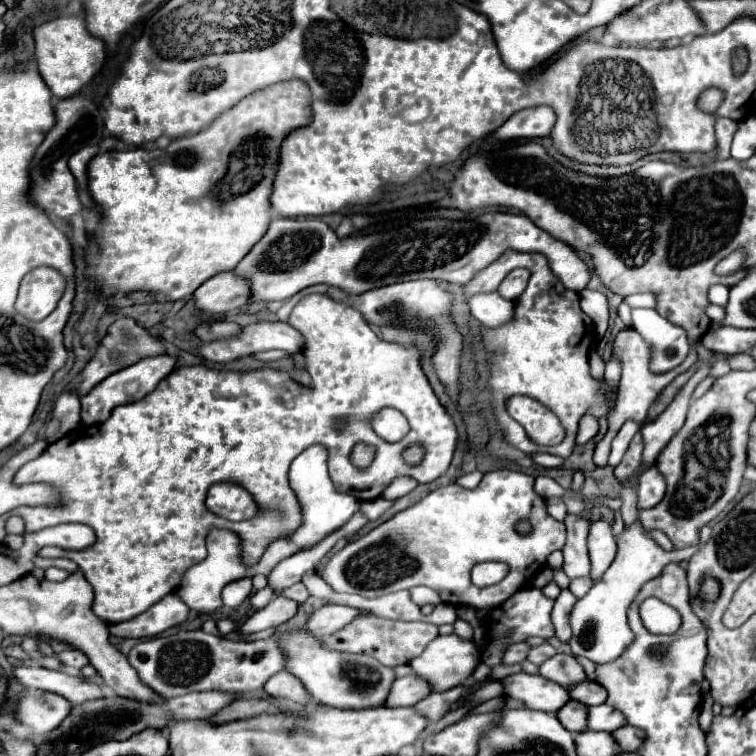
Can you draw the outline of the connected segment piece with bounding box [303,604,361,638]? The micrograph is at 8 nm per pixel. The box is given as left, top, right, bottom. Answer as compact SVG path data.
M327 604L317 610L313 610L303 626L303 630L311 632L317 638L329 636L335 630L341 630L341 626L349 624L361 610L349 608L349 606L337 606L337 604Z

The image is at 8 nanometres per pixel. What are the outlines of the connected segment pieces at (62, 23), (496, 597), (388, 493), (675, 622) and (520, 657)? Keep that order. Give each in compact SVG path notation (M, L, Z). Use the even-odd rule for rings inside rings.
M59 16L51 22L41 24L33 30L35 38L35 56L39 72L49 86L55 100L75 96L83 86L87 86L101 70L105 60L105 48L99 38L93 38L81 16Z
M495 470L495 472L487 472L475 490L461 488L459 484L441 486L435 492L427 494L415 506L395 514L389 522L391 528L385 526L387 538L383 538L383 542L353 540L345 544L339 552L335 552L329 558L329 562L321 570L321 578L329 582L333 578L335 592L349 592L349 594L359 594L365 598L377 598L377 596L397 592L397 590L409 590L413 586L429 586L435 592L439 592L443 602L449 602L453 606L473 606L475 610L493 608L505 602L505 598L515 594L523 584L527 584L527 570L529 570L529 580L531 580L543 568L543 564L547 562L547 556L553 550L561 550L565 546L565 524L557 522L555 518L547 514L547 508L543 508L545 500L533 490L533 482L535 478L523 472ZM519 522L529 522L531 532L529 534L517 532ZM485 560L507 562L509 574L499 584L477 588L471 582L469 572L477 562L485 562Z
M409 476L395 478L395 480L385 488L383 498L387 498L387 500L397 500L397 498L409 494L415 486L417 486L417 480L415 480L415 478L409 478Z
M647 598L641 604L639 614L651 634L675 634L681 626L679 612L669 604L661 604L659 598Z
M525 642L511 644L511 646L507 648L505 656L503 656L503 664L505 664L505 666L511 666L511 664L519 664L519 662L523 662L525 656L527 656L527 650L529 650L529 646L527 646Z

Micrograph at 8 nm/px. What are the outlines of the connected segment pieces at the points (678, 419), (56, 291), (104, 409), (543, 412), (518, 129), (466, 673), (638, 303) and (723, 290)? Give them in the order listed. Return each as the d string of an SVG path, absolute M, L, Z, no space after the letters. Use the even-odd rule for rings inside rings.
M703 360L703 366L699 368L699 372L683 386L683 390L675 396L675 400L667 406L667 410L661 416L657 416L657 420L653 420L651 424L645 424L641 428L641 436L643 436L643 444L645 444L645 450L641 456L641 466L651 468L655 464L657 454L667 446L667 442L673 438L673 434L683 426L685 414L689 408L689 400L691 400L691 392L705 378L705 366L709 368L707 360Z
M35 268L21 280L15 310L27 320L39 322L57 306L65 288L65 280L53 268Z
M155 356L155 358L143 358L135 366L129 366L125 370L119 370L119 372L107 376L89 394L85 394L81 398L81 422L85 426L105 422L109 418L109 414L113 412L115 406L131 404L135 400L141 400L149 392L153 392L155 386L173 370L173 366L175 366L175 360L171 356Z
M511 396L507 402L507 412L513 420L517 420L533 438L533 442L543 444L543 446L553 446L561 442L563 438L563 428L559 420L553 416L551 410L545 406L539 406L537 400L529 396Z
M533 106L519 110L513 114L497 132L493 132L499 140L513 140L513 138L539 138L547 136L555 124L555 112L549 106Z
M457 634L437 636L433 642L429 642L429 646L423 650L421 656L417 656L417 658L413 658L413 662L409 662L413 672L423 676L433 686L435 692L445 692L453 686L461 686L461 684L469 682L471 674L475 672L475 668L479 664L481 664L481 648L477 646L477 642L463 640Z
M633 294L625 298L625 304L631 308L655 308L653 294Z
M717 284L717 286L713 286L709 292L711 292L709 298L711 298L713 304L719 304L719 306L725 306L725 304L727 304L727 298L729 298L729 288L727 288L727 286Z

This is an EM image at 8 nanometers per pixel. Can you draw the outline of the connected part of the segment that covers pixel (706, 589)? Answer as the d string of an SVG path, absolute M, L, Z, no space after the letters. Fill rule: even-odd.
M705 578L699 590L699 598L703 598L705 602L715 602L719 598L719 590L721 586L715 582L715 578Z

